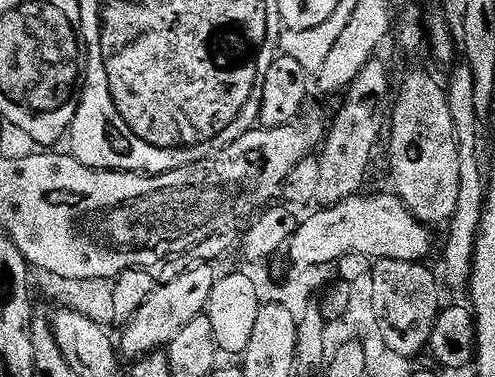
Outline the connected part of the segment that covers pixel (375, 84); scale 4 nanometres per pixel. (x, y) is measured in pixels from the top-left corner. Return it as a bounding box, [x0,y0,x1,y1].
[315,57,393,206]

